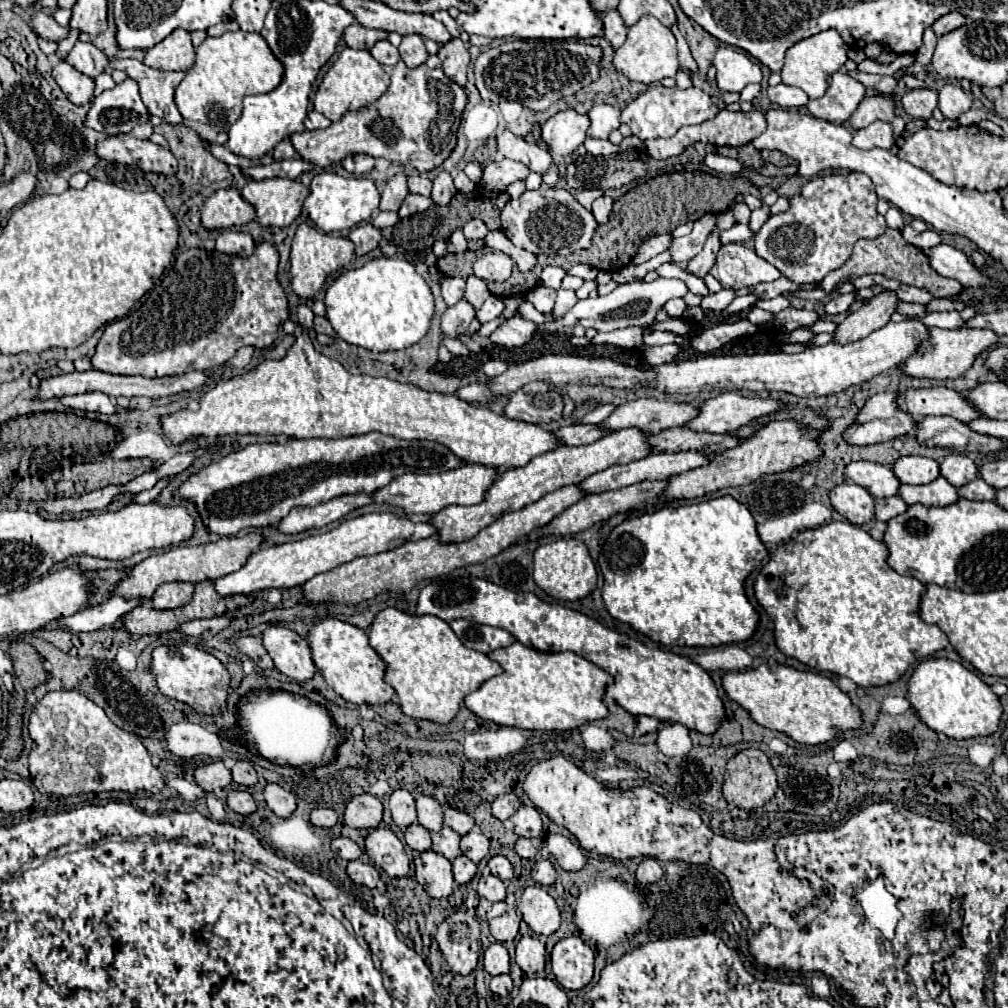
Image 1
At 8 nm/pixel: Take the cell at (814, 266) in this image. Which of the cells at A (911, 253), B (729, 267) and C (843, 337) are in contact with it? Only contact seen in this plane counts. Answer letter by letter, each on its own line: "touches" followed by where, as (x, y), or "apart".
A: touches (852, 253)
B: touches (768, 261)
C: apart

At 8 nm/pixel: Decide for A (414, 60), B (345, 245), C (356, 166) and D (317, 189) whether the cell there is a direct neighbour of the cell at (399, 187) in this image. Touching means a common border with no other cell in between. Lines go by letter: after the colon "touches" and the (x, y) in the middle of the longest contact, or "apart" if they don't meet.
A: apart
B: apart
C: apart
D: touches (379, 197)

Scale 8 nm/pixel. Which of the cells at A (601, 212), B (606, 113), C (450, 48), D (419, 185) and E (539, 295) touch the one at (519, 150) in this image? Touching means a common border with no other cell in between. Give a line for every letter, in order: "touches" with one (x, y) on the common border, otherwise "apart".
A: apart
B: apart
C: apart
D: apart
E: apart

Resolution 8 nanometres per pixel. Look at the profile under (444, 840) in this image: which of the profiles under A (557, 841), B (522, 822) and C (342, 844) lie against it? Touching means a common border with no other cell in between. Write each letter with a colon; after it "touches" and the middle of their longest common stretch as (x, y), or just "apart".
A: apart
B: apart
C: apart

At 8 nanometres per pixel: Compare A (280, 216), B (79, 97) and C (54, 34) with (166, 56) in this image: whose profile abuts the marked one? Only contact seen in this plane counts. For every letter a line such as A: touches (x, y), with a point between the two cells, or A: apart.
A: apart
B: apart
C: apart

